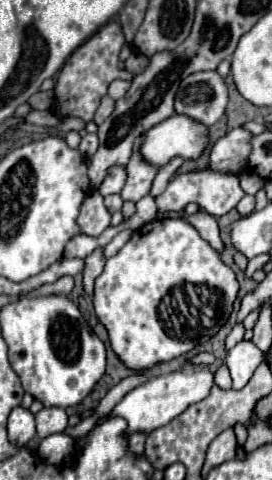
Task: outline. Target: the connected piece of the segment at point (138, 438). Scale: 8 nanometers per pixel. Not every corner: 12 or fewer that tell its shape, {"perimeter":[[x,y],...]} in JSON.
{"perimeter":[[143,432],[129,436],[129,452],[137,458],[143,454]]}

